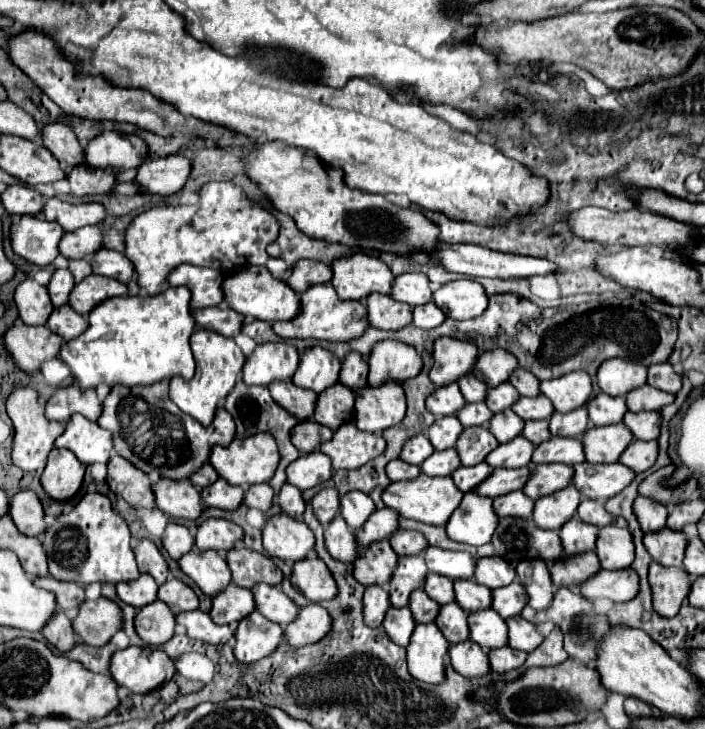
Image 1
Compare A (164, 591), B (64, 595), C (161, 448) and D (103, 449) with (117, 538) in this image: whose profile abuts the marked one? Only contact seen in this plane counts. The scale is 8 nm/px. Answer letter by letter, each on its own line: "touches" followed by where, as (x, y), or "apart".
A: apart
B: touches (66, 580)
C: apart
D: apart

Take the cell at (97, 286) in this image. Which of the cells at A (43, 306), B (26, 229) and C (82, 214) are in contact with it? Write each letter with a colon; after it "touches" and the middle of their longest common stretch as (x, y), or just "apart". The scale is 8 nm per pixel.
A: apart
B: apart
C: apart

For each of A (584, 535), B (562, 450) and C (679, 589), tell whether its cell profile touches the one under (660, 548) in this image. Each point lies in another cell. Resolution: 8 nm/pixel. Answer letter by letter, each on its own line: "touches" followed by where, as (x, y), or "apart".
A: apart
B: apart
C: touches (665, 565)

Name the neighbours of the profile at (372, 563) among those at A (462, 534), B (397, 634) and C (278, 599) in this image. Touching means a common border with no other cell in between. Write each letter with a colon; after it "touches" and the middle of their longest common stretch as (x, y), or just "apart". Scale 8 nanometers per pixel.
A: apart
B: apart
C: apart

